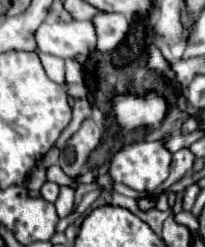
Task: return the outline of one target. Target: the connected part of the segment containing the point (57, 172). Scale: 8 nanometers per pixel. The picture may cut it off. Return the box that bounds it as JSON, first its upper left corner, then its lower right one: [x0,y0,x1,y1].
[47,165,77,189]

